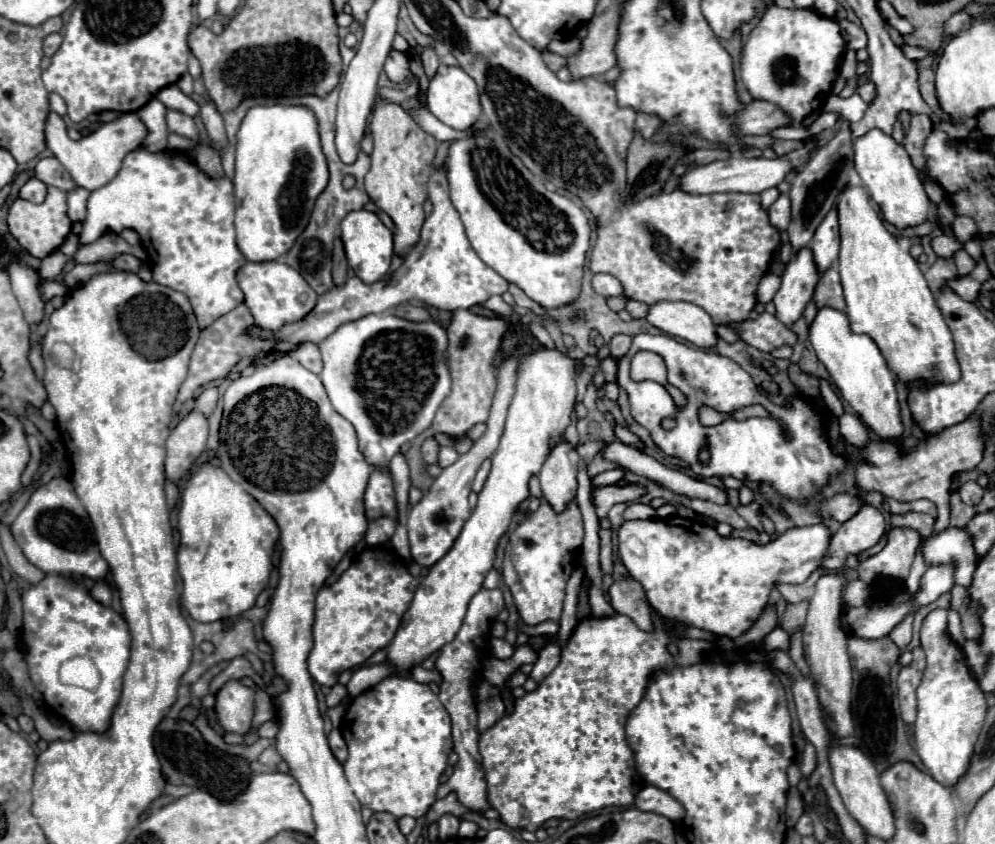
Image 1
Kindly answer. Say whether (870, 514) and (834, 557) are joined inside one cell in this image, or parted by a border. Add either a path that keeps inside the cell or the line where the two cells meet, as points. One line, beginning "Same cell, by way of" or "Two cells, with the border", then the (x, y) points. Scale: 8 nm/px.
Same cell, by way of (845, 538), (837, 540)

